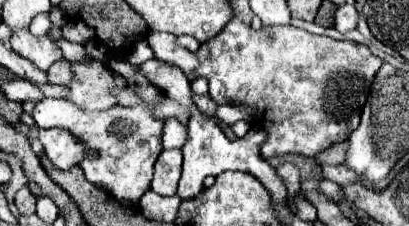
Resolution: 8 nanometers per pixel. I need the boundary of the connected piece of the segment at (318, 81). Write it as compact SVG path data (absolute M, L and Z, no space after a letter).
M234 16L226 28L216 38L202 44L196 54L190 54L176 42L176 36L166 32L150 32L148 44L156 60L180 68L186 76L194 74L196 78L206 78L210 86L208 94L218 104L254 106L252 126L266 134L266 140L260 146L260 154L264 158L284 156L290 152L300 156L316 156L332 144L344 142L350 132L358 128L360 112L368 98L370 84L382 66L382 60L374 56L364 44L316 36L294 26L264 26L260 32L256 32Z

